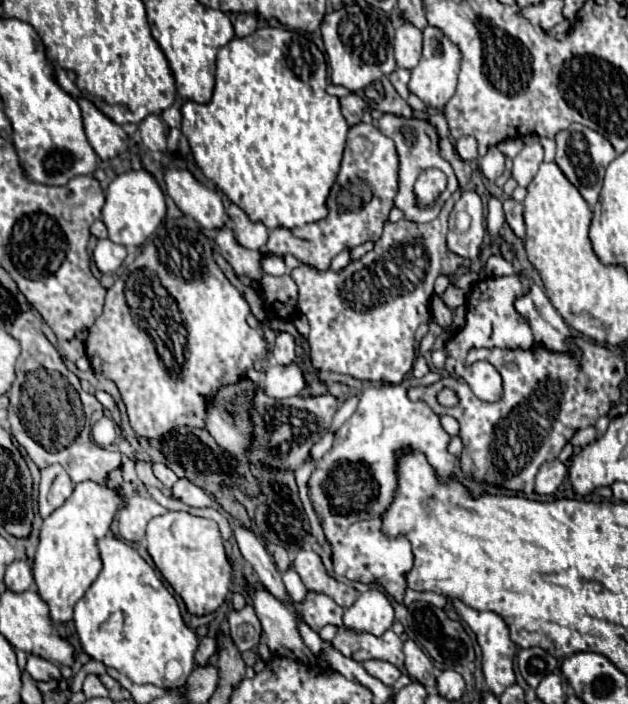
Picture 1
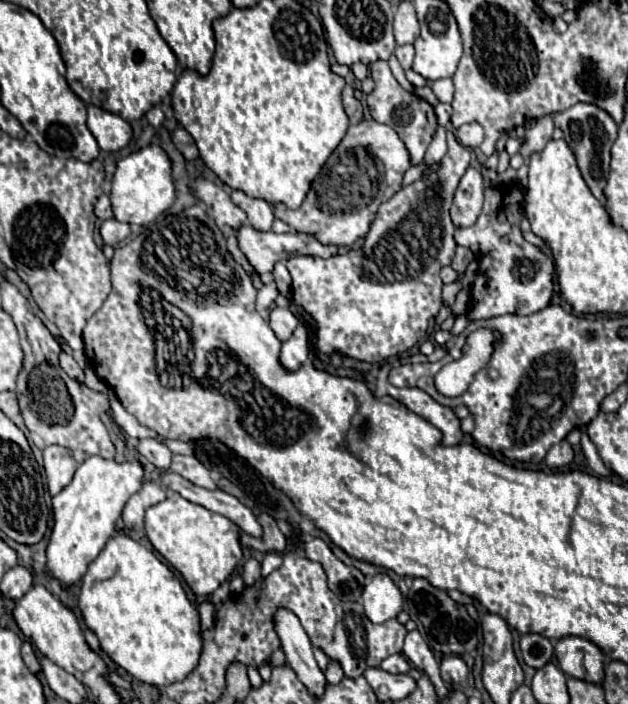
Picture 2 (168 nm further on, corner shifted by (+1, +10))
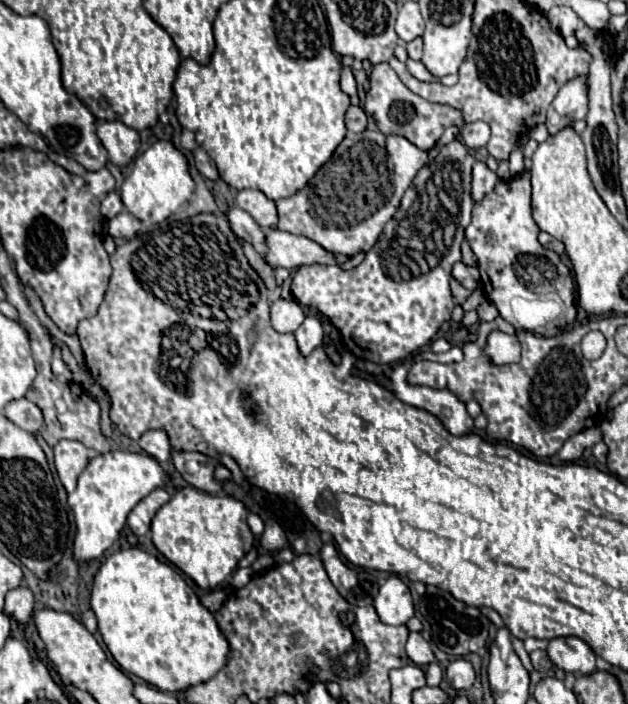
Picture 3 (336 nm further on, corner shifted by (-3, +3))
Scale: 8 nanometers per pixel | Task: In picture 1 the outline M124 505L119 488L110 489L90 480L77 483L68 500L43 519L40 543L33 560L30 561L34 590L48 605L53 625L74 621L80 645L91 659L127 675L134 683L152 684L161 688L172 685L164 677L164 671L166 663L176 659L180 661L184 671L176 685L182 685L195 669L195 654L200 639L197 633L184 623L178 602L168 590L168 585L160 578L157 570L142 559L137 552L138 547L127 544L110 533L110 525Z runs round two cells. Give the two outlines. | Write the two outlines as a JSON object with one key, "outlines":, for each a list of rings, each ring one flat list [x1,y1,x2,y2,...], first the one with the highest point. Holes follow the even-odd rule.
{"outlines":[[[86,480,77,483,68,500,43,519,40,543,30,562,34,590,48,605,53,625,73,620,74,606,83,599,103,566,97,541,110,533,110,525,124,505,119,488,110,489,108,486]],[[112,533,97,541,97,548,103,564,102,569,73,610,75,630,84,653,106,667,127,675,134,683,152,684,161,688,172,685,164,677,164,671,166,663,176,659,180,661,184,671,176,685,182,685,195,669,195,654,200,639,197,633,184,623,178,602,168,590,168,585,160,578,157,570,142,559,137,552,138,547,127,544]]]}

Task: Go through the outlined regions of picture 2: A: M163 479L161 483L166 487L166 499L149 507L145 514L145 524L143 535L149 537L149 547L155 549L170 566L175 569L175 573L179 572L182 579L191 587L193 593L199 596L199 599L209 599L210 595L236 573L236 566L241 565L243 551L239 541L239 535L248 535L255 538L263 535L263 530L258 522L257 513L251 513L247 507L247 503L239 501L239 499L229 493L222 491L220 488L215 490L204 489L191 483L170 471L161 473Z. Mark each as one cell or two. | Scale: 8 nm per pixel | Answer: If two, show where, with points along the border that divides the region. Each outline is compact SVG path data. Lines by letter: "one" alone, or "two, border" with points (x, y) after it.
A: two, border (167, 489), (172, 489), (194, 503), (224, 514), (244, 534)

